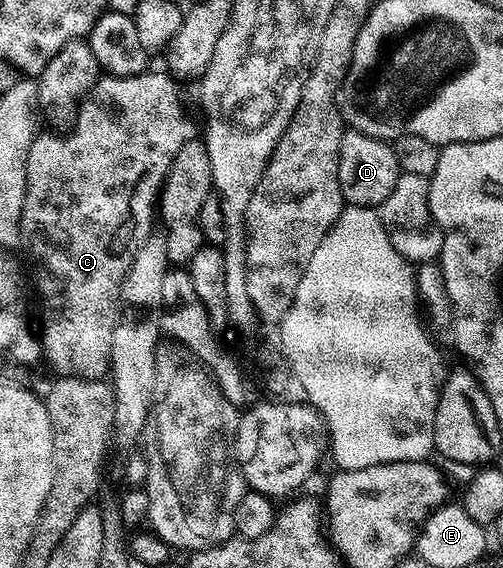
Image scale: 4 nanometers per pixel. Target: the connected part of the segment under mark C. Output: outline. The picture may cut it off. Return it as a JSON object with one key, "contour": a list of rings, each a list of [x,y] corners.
{"contour":[[[154,68],[147,69],[144,74],[137,74],[136,76],[128,76],[127,78],[121,78],[115,74],[106,74],[99,77],[98,83],[92,89],[90,89],[81,102],[78,104],[78,114],[75,115],[72,125],[65,132],[50,132],[54,134],[42,134],[39,133],[35,137],[34,142],[30,145],[30,151],[28,152],[28,160],[26,161],[26,195],[24,196],[24,204],[22,205],[22,215],[20,216],[20,228],[18,233],[20,235],[21,249],[26,249],[28,257],[34,261],[34,270],[38,273],[38,294],[42,297],[42,330],[40,329],[40,341],[42,343],[42,352],[45,361],[50,361],[50,366],[55,371],[53,372],[58,376],[65,376],[68,378],[102,378],[110,369],[110,353],[112,352],[112,332],[116,332],[120,321],[120,315],[123,313],[124,307],[122,304],[122,285],[124,280],[128,276],[128,268],[132,264],[132,260],[136,256],[138,247],[142,245],[143,241],[151,237],[152,231],[150,229],[156,226],[156,199],[162,192],[162,185],[164,180],[168,176],[168,168],[172,168],[172,160],[176,160],[176,152],[180,152],[180,148],[185,142],[191,141],[194,128],[186,119],[186,114],[182,111],[182,102],[178,99],[178,86],[179,83],[175,81],[169,73],[154,70]]]}

